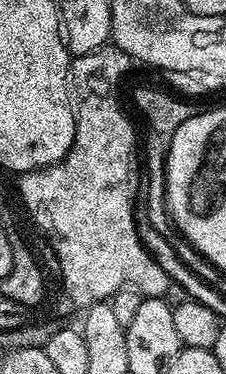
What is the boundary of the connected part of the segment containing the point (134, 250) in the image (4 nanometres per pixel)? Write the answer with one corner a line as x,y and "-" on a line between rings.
114,43
103,45
100,49
93,51
89,55
81,55
74,58
69,70
69,92
75,111
73,147
69,147
67,154
57,163
46,165
43,169
34,169
32,173
22,174
18,178
19,193
23,196
21,203
25,206
29,217
35,220
36,227
47,236
47,241
51,244
51,249
55,252
56,259
59,260
59,269
63,272
63,285
67,288
67,293
71,296
72,303
83,305
82,307
90,307
106,302
117,290
128,287
137,287
144,298
147,299
166,298
168,296
167,292
173,289
173,283
169,279
169,275
165,275
165,271
161,271
159,264
151,258
149,251
141,243
141,239
137,235
137,227
135,226
135,207
137,204
137,194
139,193
139,182
141,180
141,161
140,158
139,161
135,158
135,129
131,126
130,119
123,114
123,109
119,106
119,93
115,90
119,85
119,80
126,75
127,68
132,68
132,65
131,56
117,48

